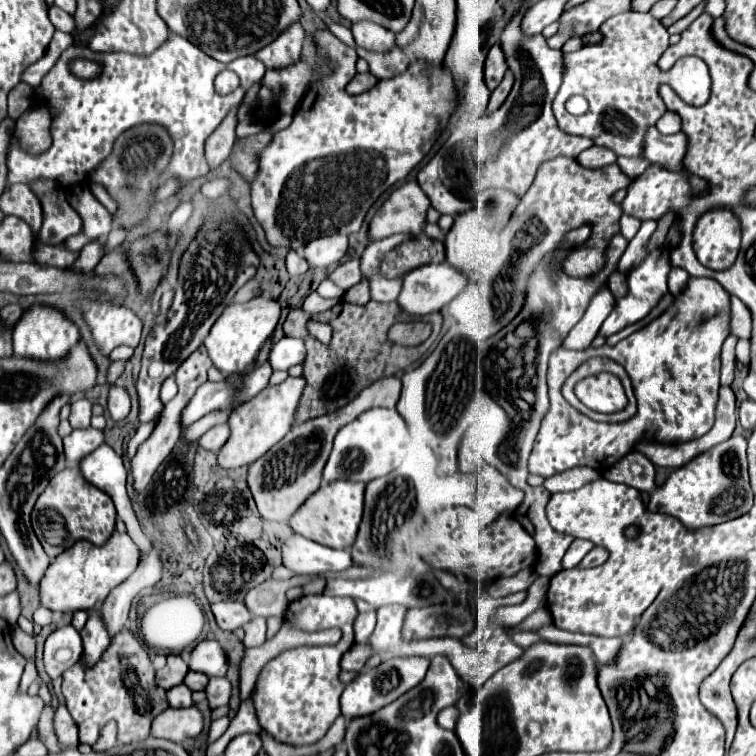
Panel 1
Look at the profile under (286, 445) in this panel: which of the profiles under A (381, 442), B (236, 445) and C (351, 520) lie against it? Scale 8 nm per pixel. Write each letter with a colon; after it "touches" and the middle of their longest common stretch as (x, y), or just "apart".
A: touches (344, 426)
B: touches (273, 446)
C: touches (304, 502)

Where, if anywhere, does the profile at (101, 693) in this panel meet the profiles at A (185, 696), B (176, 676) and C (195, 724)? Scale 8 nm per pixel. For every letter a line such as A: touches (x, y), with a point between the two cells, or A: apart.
A: touches (167, 699)
B: touches (157, 683)
C: touches (155, 718)

